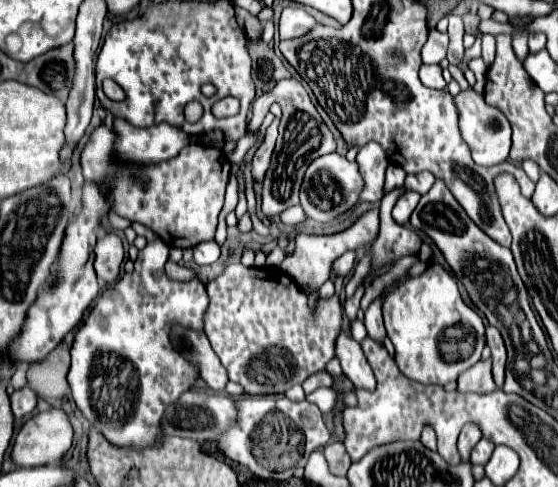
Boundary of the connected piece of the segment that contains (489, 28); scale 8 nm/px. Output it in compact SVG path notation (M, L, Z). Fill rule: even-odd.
M491 18L491 20L483 20L481 26L479 26L479 30L481 30L483 34L493 34L493 36L497 36L497 34L513 34L513 32L515 32L515 28L513 28L511 22L501 24L501 22L493 20L493 18Z

